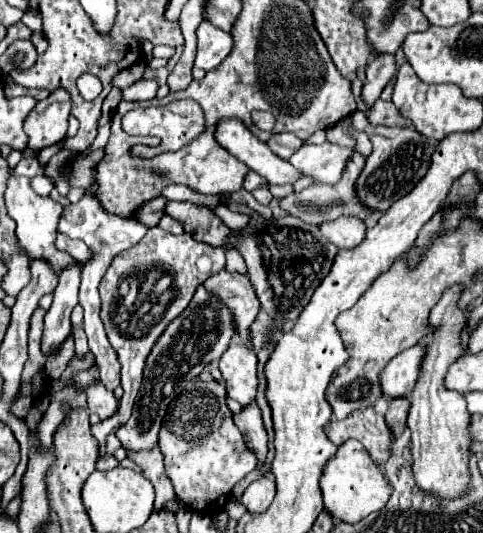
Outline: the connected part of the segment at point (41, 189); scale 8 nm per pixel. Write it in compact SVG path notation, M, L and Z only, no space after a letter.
M35 176L35 178L31 180L31 188L33 188L39 196L49 196L49 192L53 190L53 184L51 184L51 180L45 178L45 176Z

